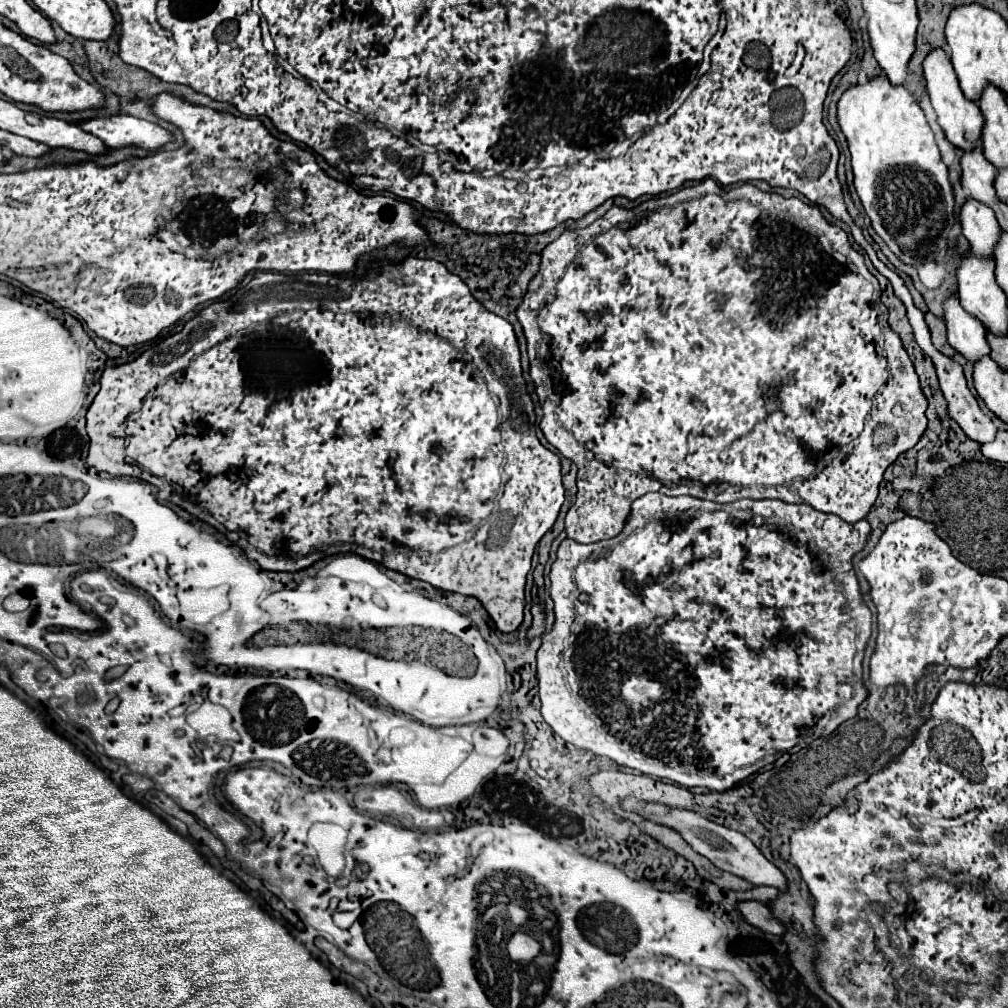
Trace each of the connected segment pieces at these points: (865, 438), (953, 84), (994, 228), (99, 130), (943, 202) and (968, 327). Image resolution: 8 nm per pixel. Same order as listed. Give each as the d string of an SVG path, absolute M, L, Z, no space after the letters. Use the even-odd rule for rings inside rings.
M703 180L701 184L681 188L671 196L651 198L639 204L637 212L633 208L631 214L613 206L591 226L575 232L563 232L543 250L541 270L531 280L523 304L517 310L517 318L527 338L531 378L537 386L537 396L543 408L543 420L539 426L545 434L545 440L557 448L561 456L571 458L579 468L577 500L565 518L567 536L579 544L613 538L623 530L633 500L647 492L661 492L661 486L679 486L679 482L691 482L691 486L679 488L679 494L691 494L713 502L777 498L789 504L809 504L819 512L837 514L845 522L859 522L865 518L877 500L879 484L883 482L887 466L895 462L899 454L913 448L923 436L927 428L927 398L923 396L913 362L903 348L899 334L889 328L888 310L881 304L879 282L867 270L863 256L851 248L847 232L827 222L817 206L805 204L799 198L787 200L775 192L761 192L753 184L723 190L715 180Z
M933 50L931 54L927 54L923 70L925 70L929 98L937 112L937 122L945 130L947 140L959 150L975 150L975 146L981 146L979 130L983 130L983 114L979 106L975 102L969 102L965 94L959 90L959 80L955 78L955 70L951 66L949 56L943 50Z
M967 200L959 214L963 236L971 242L971 250L979 258L991 258L995 256L995 238L999 238L999 222L995 218L995 212L989 210L989 206Z
M135 116L93 118L79 126L101 138L111 148L135 146L147 152L157 152L159 148L163 148L167 142L173 140L173 134L169 130Z
M883 74L869 80L867 84L851 86L837 104L837 118L849 142L855 188L867 216L871 218L873 230L883 238L891 252L909 266L917 268L919 264L937 260L937 254L949 244L949 230L957 222L955 196L949 182L949 168L941 160L933 130L929 128L925 112L921 110L913 94L907 92L903 86L891 86L887 76Z
M951 296L943 306L945 306L945 324L947 324L949 344L955 348L955 352L961 354L971 364L987 356L991 350L985 338L983 324L971 314L967 314L955 296Z

